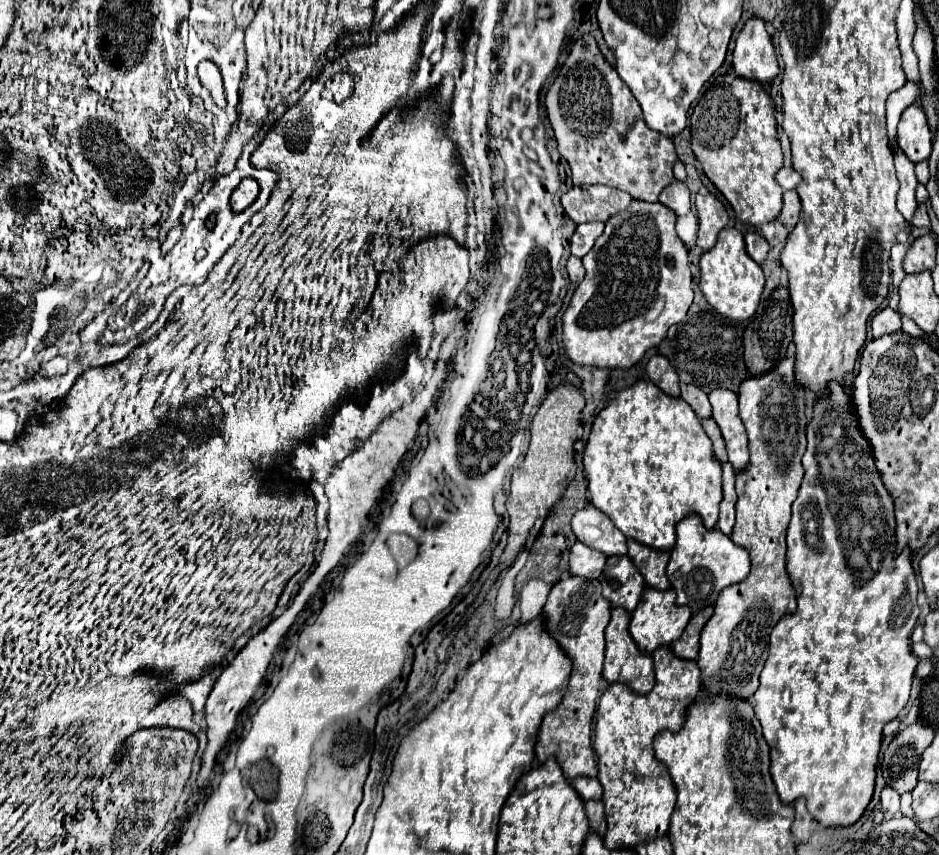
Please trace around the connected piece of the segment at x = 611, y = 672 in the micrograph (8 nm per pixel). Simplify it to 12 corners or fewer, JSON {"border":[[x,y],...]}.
{"border":[[611,609],[603,677],[637,693],[655,683],[653,659],[629,635],[629,611]]}

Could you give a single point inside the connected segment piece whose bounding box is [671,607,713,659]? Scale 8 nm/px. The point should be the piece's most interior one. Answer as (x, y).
(687, 646)

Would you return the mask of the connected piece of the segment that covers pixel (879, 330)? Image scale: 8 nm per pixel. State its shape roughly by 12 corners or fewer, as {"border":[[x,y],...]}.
{"border":[[885,307],[871,319],[873,337],[901,329],[901,313]]}

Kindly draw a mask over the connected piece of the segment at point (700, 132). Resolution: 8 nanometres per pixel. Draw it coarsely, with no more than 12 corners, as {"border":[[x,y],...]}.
{"border":[[709,83],[691,145],[737,217],[775,221],[783,165],[773,99]]}

